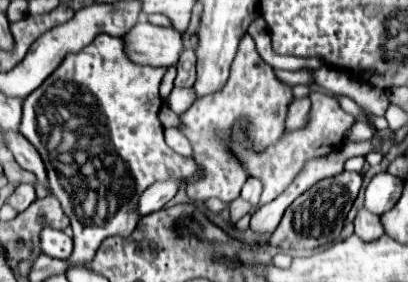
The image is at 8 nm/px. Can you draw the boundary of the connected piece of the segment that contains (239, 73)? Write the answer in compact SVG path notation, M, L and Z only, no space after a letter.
M246 33L240 41L226 87L214 95L196 99L192 107L180 117L180 121L184 123L182 133L192 143L196 163L204 169L204 179L186 187L188 197L192 201L206 201L210 197L218 197L224 203L232 203L240 195L240 189L244 181L248 179L244 167L238 163L238 159L230 153L230 147L228 147L228 137L230 137L230 129L234 121L240 117L248 117L250 147L264 149L276 143L276 139L280 139L280 135L286 131L284 117L286 117L286 109L290 101L292 101L290 85L284 85L276 79L274 69L260 59L252 37Z

